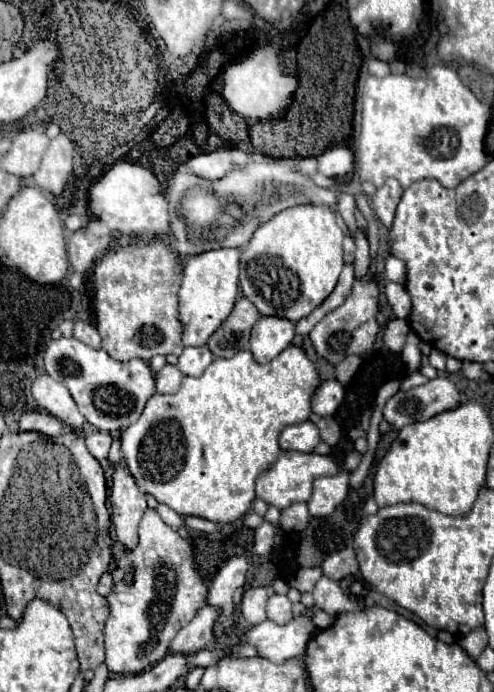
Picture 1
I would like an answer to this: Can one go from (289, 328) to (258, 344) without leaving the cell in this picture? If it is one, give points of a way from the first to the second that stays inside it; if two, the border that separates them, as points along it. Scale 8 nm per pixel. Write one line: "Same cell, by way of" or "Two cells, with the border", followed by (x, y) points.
Same cell, by way of (285, 337), (270, 347)

